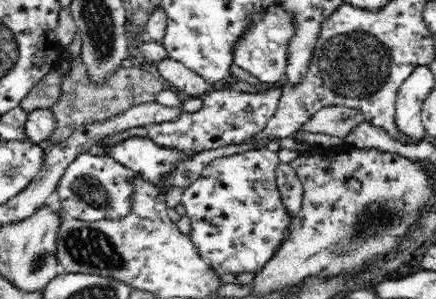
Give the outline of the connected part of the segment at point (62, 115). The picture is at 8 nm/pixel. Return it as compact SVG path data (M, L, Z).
M79 56L71 63L67 75L63 76L59 101L50 108L56 119L56 130L52 132L49 140L52 144L65 142L80 125L120 116L122 112L132 108L132 105L156 102L156 96L162 90L164 84L157 76L152 76L148 68L116 68L116 72L112 72L112 76L108 76L103 83L94 83Z

